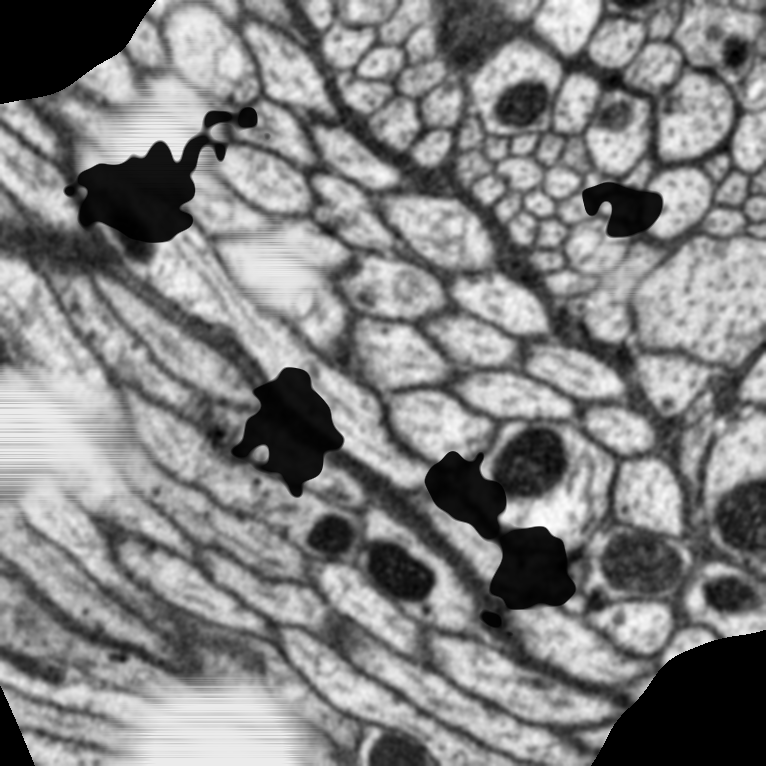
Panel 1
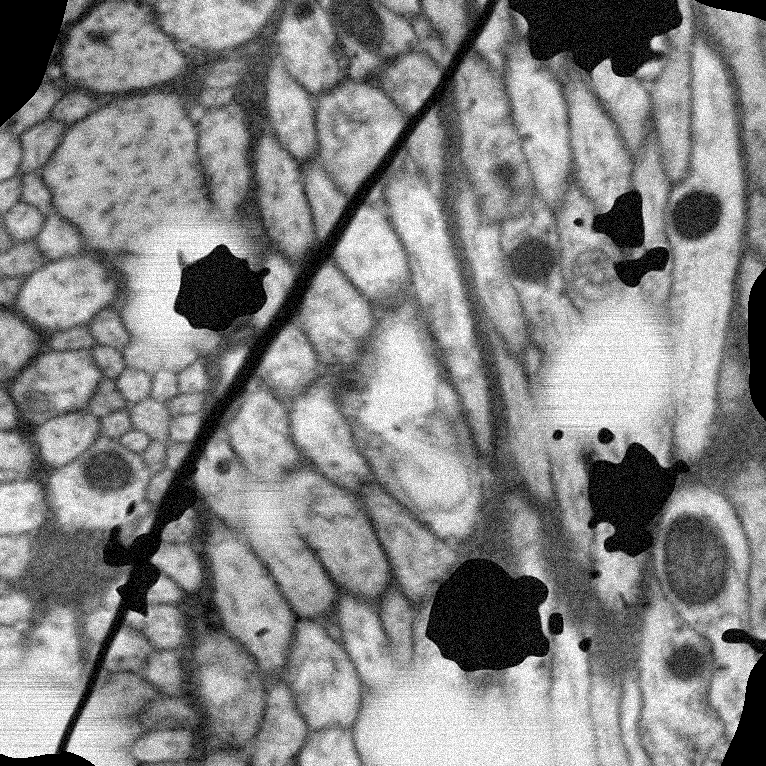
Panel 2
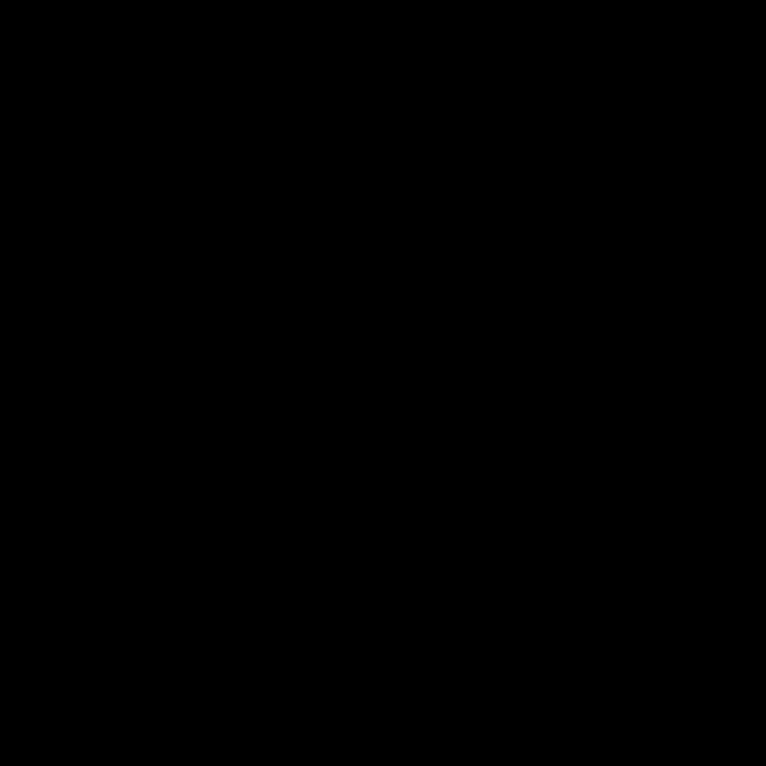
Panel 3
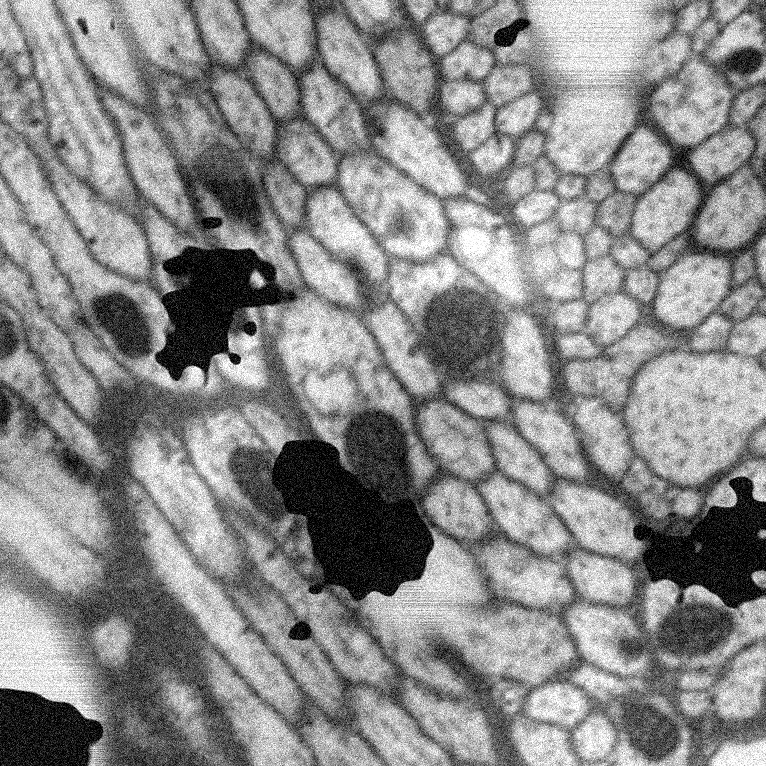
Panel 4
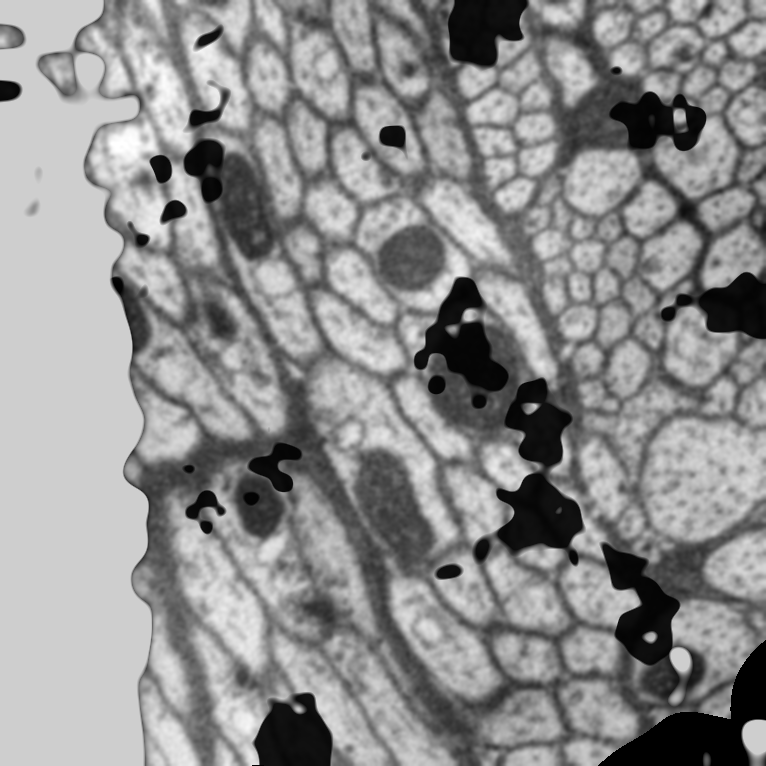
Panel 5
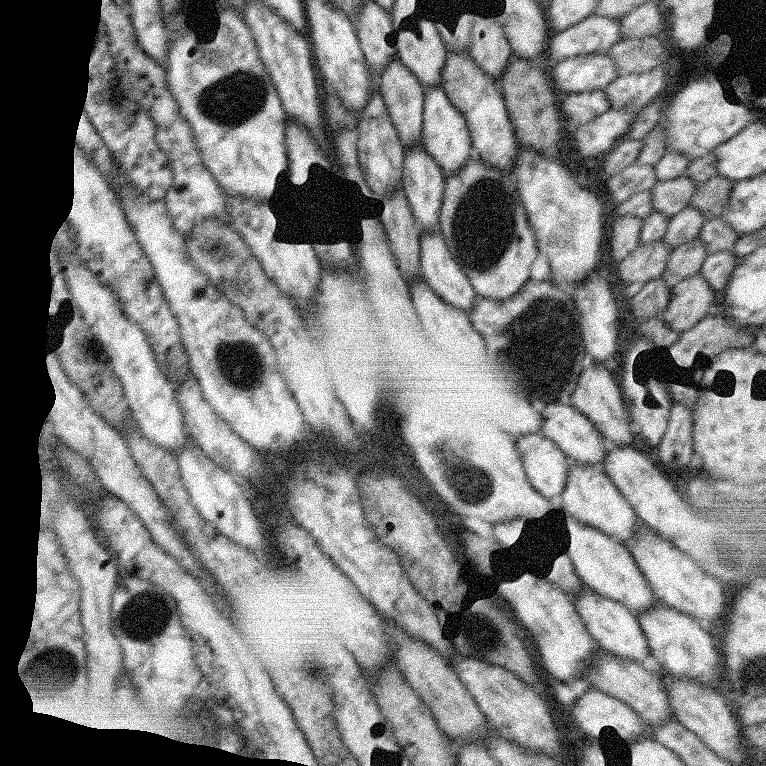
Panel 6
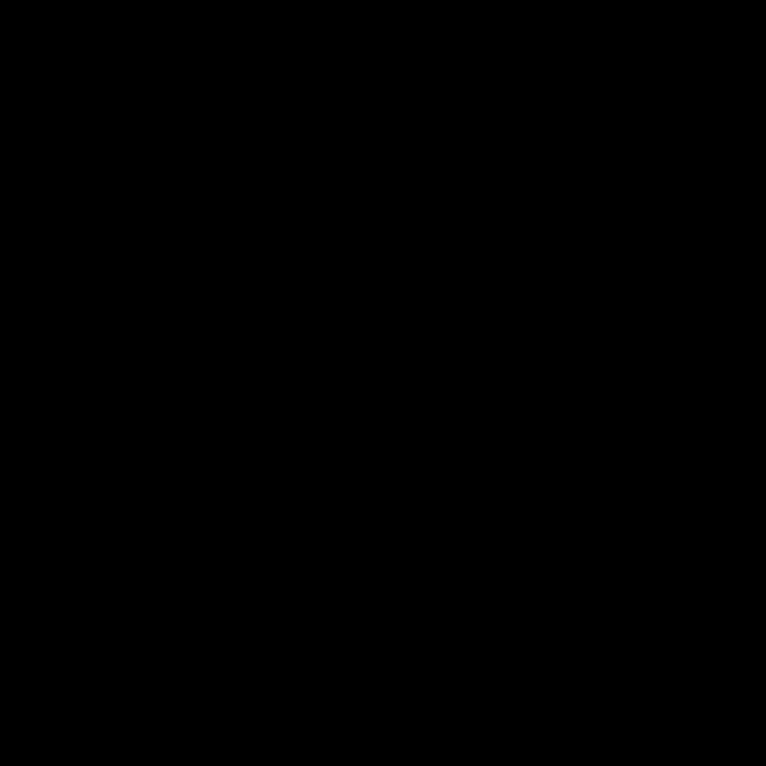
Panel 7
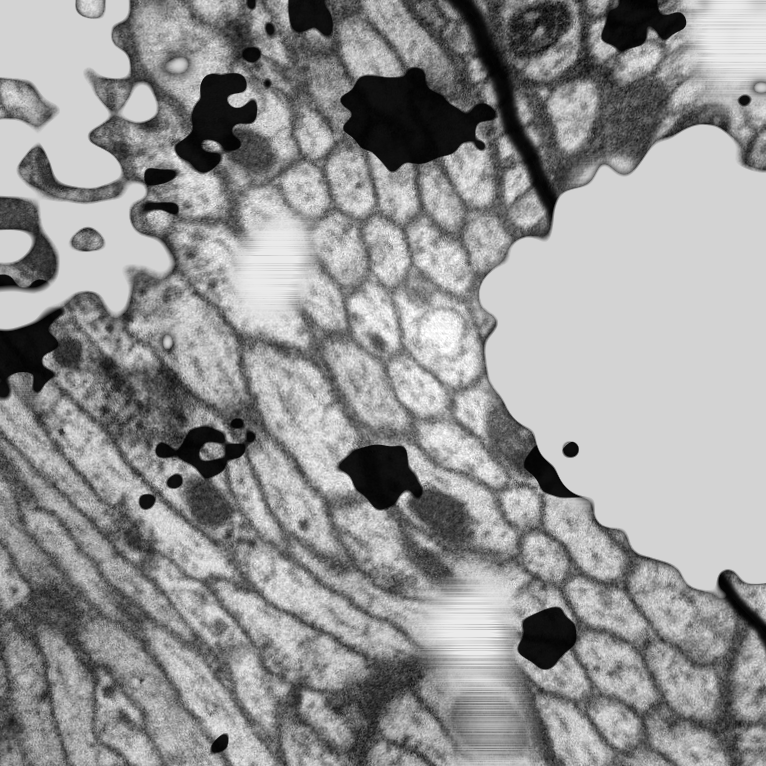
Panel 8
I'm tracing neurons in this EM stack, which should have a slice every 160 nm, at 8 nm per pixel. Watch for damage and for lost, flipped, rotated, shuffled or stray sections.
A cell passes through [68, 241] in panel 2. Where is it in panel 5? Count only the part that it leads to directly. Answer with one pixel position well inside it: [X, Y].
[721, 399]

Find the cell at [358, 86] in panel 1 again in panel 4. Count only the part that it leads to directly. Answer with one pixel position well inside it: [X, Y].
[462, 98]

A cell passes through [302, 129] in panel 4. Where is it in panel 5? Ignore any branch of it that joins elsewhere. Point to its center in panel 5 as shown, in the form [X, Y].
[331, 212]

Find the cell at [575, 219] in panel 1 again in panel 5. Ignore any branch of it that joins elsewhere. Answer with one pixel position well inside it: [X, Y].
[616, 320]

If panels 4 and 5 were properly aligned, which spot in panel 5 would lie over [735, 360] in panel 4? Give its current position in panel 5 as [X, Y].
[737, 433]

